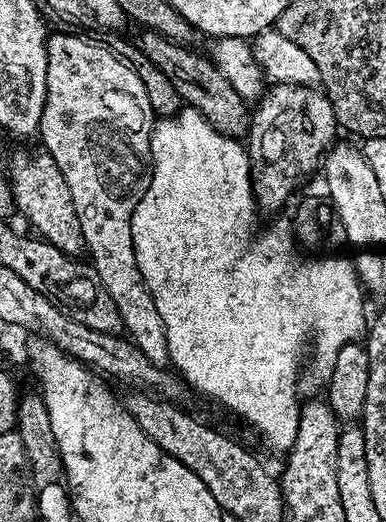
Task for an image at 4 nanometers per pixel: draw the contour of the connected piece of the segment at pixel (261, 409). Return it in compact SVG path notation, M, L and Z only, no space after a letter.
M184 106L178 114L167 118L160 118L151 128L151 184L147 186L147 192L131 218L133 229L133 245L137 253L137 265L143 274L145 285L149 285L149 293L153 293L153 301L157 301L157 313L161 313L161 321L165 321L165 337L169 341L170 364L174 370L192 388L195 387L203 395L216 399L223 407L236 411L247 423L252 423L259 431L267 434L271 443L283 443L290 445L295 439L297 425L299 424L299 362L303 359L303 346L310 341L311 351L315 356L311 359L311 367L315 371L330 372L333 361L337 361L337 353L347 343L359 341L364 338L365 328L369 319L363 316L364 288L359 281L359 274L355 272L355 264L350 258L335 259L339 257L307 257L302 259L295 255L297 252L297 240L292 228L283 223L271 227L260 239L251 243L251 226L257 216L257 204L255 192L251 189L251 158L247 156L246 146L239 139L230 139L227 135L217 133L197 113L197 109Z

